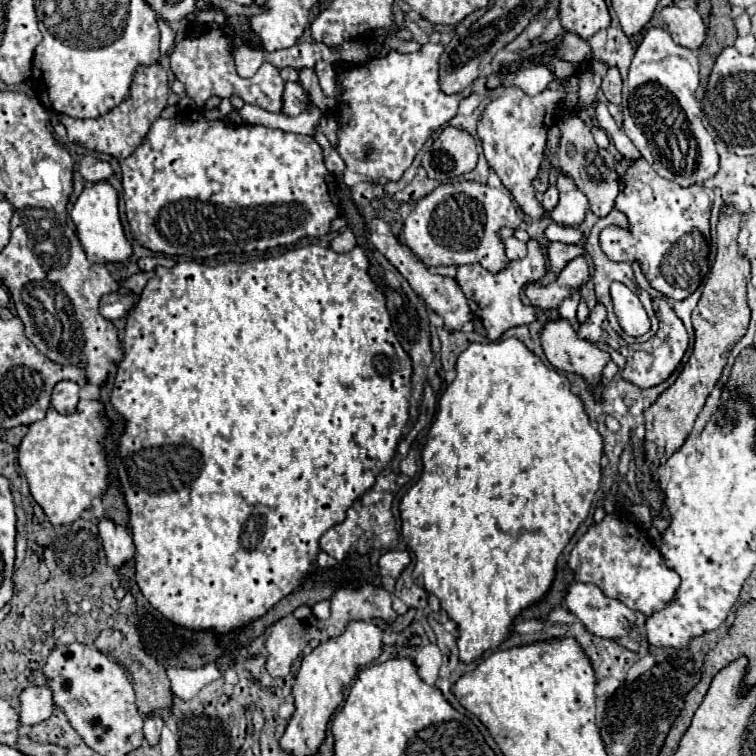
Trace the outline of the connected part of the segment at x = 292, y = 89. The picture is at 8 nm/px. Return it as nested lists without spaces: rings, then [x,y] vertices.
[[[288,81],[286,89],[284,89],[284,107],[282,107],[284,115],[296,117],[296,115],[304,113],[308,107],[310,107],[308,91],[300,85],[300,81],[296,81],[296,83]]]

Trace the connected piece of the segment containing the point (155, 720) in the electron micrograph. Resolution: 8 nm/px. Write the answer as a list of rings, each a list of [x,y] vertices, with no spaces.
[[[150,715],[146,721],[144,721],[144,737],[150,745],[156,745],[158,739],[160,739],[160,731],[164,727],[164,721],[162,717],[158,715]]]

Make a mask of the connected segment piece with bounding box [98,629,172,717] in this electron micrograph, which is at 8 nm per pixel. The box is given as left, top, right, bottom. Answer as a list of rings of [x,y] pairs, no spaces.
[[[104,629],[104,633],[98,639],[98,647],[100,645],[104,647],[106,657],[112,657],[112,661],[116,661],[118,665],[124,665],[124,669],[126,669],[130,681],[132,681],[132,687],[136,691],[136,707],[144,717],[148,717],[148,713],[160,713],[162,715],[164,711],[170,711],[170,707],[172,707],[170,681],[168,681],[164,669],[158,667],[156,661],[142,651],[142,647],[128,645],[124,635],[116,629]]]

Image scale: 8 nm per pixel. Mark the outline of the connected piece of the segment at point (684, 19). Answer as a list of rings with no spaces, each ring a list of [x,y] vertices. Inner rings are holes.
[[[668,5],[662,9],[662,19],[668,25],[672,39],[688,49],[698,49],[706,37],[706,25],[696,9],[686,7],[680,9],[676,5]]]

